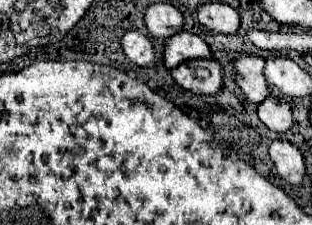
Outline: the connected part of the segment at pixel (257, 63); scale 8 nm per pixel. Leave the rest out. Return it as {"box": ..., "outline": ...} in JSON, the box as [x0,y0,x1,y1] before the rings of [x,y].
{"box":[230,51,270,103],"outline":[[[236,51],[230,55],[230,63],[234,69],[234,79],[244,95],[254,103],[262,103],[270,95],[270,87],[262,73],[264,57],[260,53]]]}

